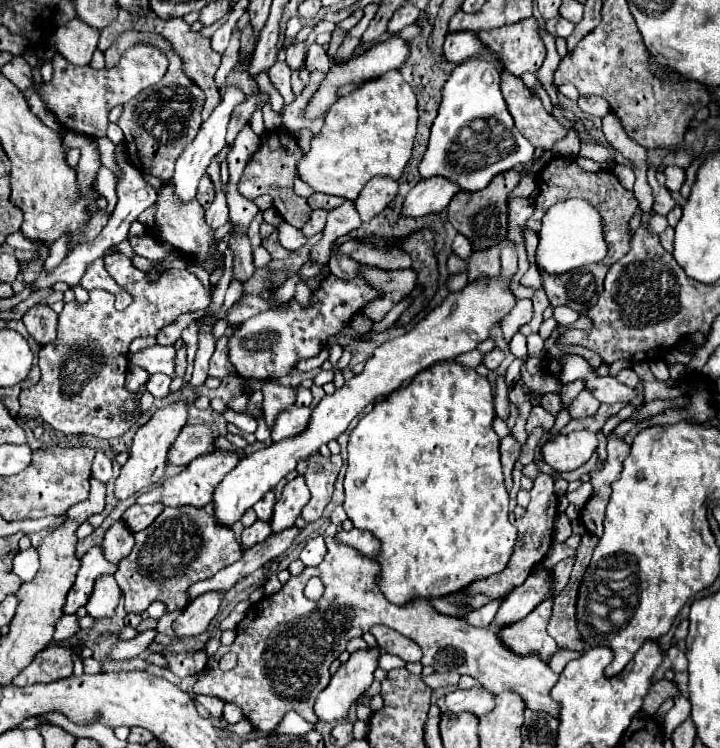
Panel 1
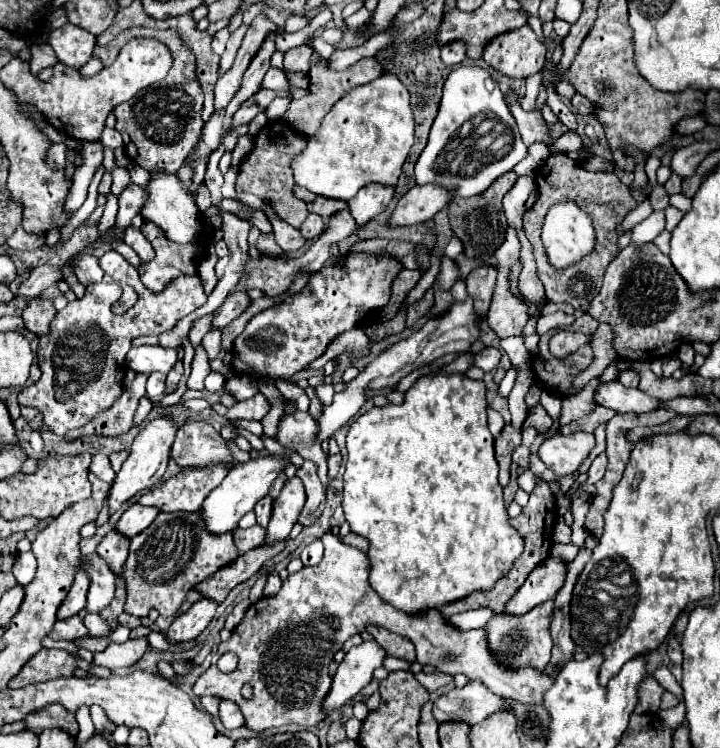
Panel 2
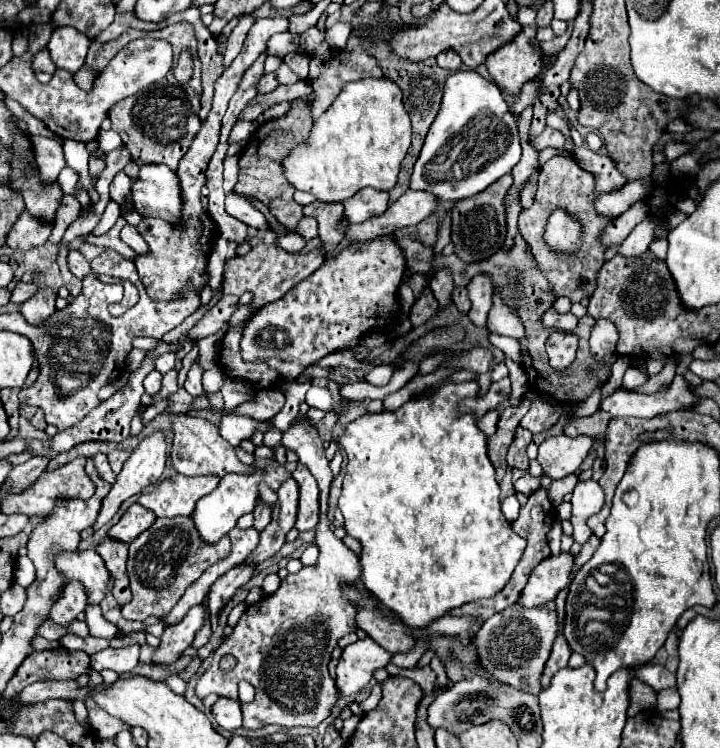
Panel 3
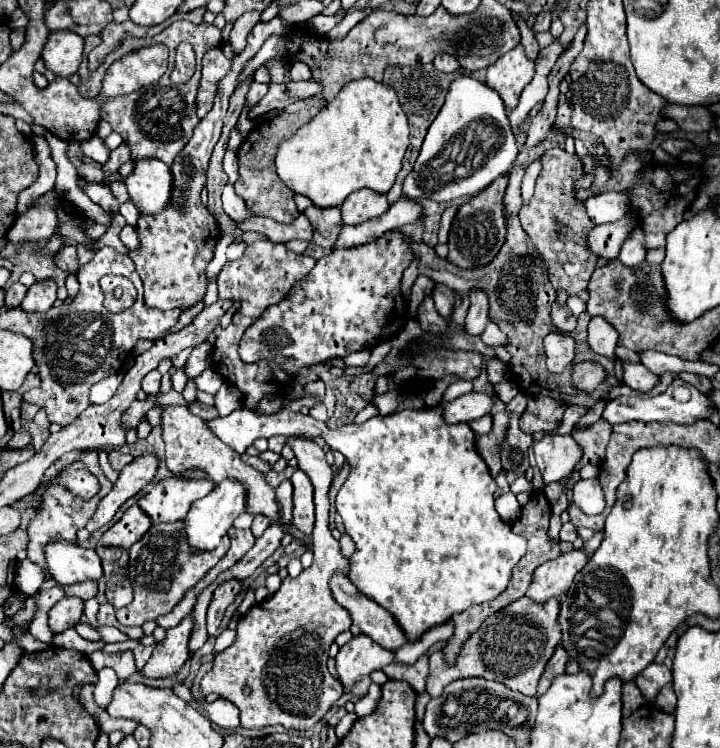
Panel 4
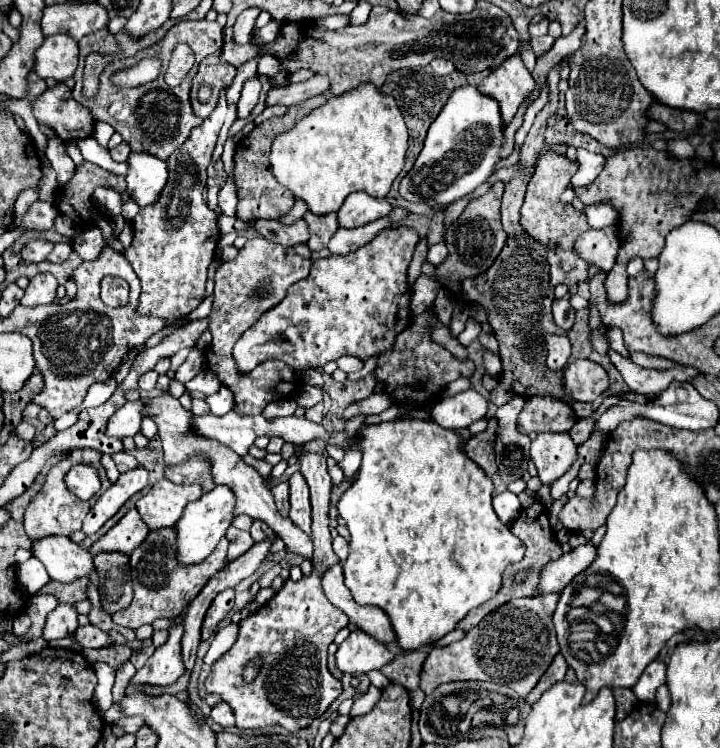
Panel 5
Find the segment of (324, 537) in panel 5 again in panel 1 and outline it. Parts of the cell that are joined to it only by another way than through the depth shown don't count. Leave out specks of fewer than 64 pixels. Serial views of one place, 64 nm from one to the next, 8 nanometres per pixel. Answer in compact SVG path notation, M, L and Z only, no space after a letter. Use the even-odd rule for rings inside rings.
M290 406L282 410L276 416L276 422L272 426L272 440L278 442L282 438L290 438L294 434L300 434L306 428L306 422L310 420L310 408L306 406ZM326 538L326 546L328 552L320 566L306 568L300 576L292 576L276 594L264 596L250 606L246 618L238 624L234 644L220 648L220 654L234 648L238 654L236 668L222 672L218 666L212 666L194 684L194 694L216 696L222 702L240 706L250 724L262 732L270 732L290 710L296 710L310 722L318 722L312 706L318 692L330 682L330 664L346 650L352 638L382 624L414 640L424 652L424 666L436 672L452 670L468 674L492 694L504 690L518 692L526 698L530 710L558 718L560 704L550 698L558 674L552 672L540 654L520 656L498 634L492 634L488 628L476 628L462 618L444 616L420 596L402 606L390 604L378 586L378 562L358 554L350 546L342 546L336 538ZM312 576L318 576L326 586L324 596L316 604L304 596L304 586Z

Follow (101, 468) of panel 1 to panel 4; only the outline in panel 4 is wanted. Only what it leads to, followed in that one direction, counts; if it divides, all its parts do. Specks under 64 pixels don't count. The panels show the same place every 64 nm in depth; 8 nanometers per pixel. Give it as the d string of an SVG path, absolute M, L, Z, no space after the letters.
M102 450L102 452L98 452L98 460L100 460L100 468L102 468L102 472L104 472L104 476L110 480L110 482L116 482L116 478L118 478L118 474L112 470L112 466L108 464L108 456L106 456L106 452Z

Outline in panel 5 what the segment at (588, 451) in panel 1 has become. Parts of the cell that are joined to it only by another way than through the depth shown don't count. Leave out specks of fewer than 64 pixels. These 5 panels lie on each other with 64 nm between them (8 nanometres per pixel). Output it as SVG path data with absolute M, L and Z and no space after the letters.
M546 432L532 440L530 458L538 468L542 484L552 484L578 460L578 452L568 432Z

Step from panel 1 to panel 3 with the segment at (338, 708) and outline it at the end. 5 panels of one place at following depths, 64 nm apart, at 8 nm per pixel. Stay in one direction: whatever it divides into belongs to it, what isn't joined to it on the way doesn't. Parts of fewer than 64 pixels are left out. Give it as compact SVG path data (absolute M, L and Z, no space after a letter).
M372 638L358 640L344 648L336 666L336 688L340 698L358 694L372 680L374 670L384 668L390 658L392 654L378 646Z

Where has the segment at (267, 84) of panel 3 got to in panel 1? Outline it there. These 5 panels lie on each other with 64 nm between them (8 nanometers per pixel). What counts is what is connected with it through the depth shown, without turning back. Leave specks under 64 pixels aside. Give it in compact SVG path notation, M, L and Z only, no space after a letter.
M276 62L270 68L270 80L280 90L282 98L284 98L284 107L288 106L290 102L294 102L294 98L296 98L290 88L290 74L292 74L292 68L286 62Z

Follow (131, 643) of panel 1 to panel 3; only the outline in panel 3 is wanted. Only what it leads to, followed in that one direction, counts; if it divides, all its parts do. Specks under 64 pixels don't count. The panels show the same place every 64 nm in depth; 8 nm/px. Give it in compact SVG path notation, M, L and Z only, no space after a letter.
M132 644L126 648L106 648L98 654L92 656L90 666L94 670L116 670L120 672L130 672L136 664L138 664L138 656L140 656L140 644Z

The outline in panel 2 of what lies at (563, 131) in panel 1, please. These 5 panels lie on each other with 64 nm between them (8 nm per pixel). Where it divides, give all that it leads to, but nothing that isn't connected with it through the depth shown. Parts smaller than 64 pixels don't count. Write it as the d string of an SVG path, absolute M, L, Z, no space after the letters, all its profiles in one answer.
M508 92L506 94L506 102L508 102L508 108L512 112L512 116L516 118L516 124L520 128L520 134L522 134L522 140L530 146L534 142L544 142L548 144L550 138L552 138L552 130L548 126L548 122L544 120L542 116L542 110L534 108L530 112L526 112L522 106L520 106L520 96L516 92Z

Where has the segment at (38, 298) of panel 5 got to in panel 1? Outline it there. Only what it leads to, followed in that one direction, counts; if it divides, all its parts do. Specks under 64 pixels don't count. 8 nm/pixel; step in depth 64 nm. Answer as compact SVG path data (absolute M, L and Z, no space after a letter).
M36 304L32 306L22 322L28 328L28 334L36 340L38 346L46 346L52 344L56 340L56 328L58 328L58 314L48 308L46 304Z

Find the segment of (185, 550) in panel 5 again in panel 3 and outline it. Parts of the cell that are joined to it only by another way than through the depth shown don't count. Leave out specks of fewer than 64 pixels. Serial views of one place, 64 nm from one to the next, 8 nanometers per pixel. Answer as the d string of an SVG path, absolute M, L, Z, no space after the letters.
M252 468L250 474L226 474L214 492L210 492L208 496L198 500L198 506L192 514L192 518L198 526L202 540L206 540L208 544L218 542L224 534L228 534L236 526L240 516L244 516L246 512L252 512L256 508L258 498L260 498L258 486L260 486L260 482L264 482L264 476L266 476L264 468Z

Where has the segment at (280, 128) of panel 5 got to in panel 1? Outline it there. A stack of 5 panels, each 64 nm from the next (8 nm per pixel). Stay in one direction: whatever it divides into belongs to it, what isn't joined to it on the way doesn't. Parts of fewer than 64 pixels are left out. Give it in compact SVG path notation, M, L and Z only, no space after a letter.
M278 128L270 130L270 138L266 138L266 142L260 146L260 150L250 158L246 170L240 178L240 184L238 184L240 194L248 200L254 200L260 194L270 194L274 198L274 208L278 210L282 220L292 224L294 228L302 228L312 214L312 208L308 206L306 198L302 198L294 192L296 164L300 158L302 158L302 150L296 144L296 138L292 134L288 134L286 130L278 130Z

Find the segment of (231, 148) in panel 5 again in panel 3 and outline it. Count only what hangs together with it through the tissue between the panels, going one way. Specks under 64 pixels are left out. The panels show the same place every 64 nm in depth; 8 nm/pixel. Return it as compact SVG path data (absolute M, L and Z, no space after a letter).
M234 155L230 158L227 158L224 161L224 183L223 189L226 194L230 194L234 192L234 186L238 179L239 173L239 157Z

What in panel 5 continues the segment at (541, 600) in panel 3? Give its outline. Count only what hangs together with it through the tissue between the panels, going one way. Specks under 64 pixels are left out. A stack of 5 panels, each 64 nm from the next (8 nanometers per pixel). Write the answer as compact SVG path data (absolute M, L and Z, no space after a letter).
M590 542L584 546L578 546L574 550L570 550L568 554L562 554L558 560L548 562L542 570L540 570L540 582L538 582L538 592L540 594L562 594L562 590L566 588L566 584L580 574L582 570L586 570L586 566L590 566L590 562L596 556L596 546L592 546Z

